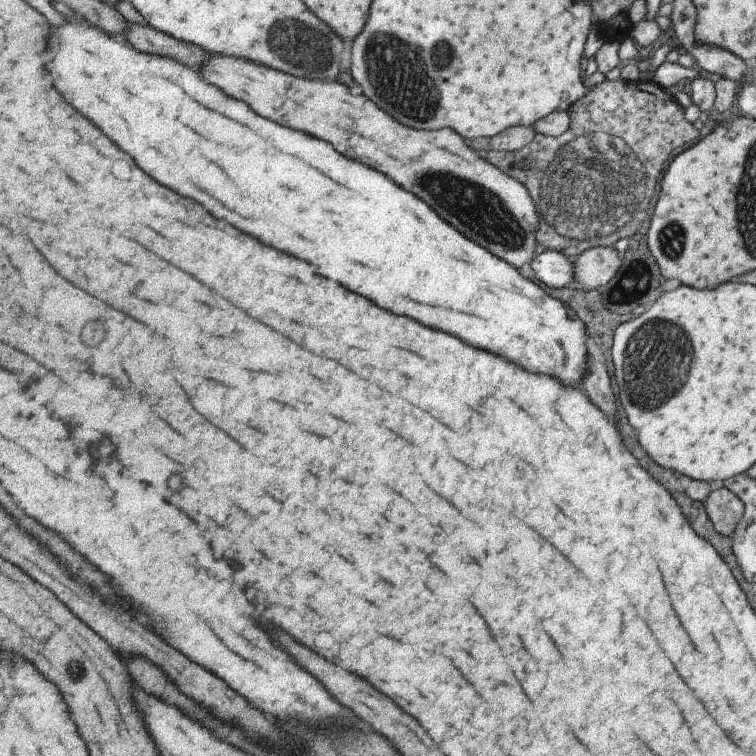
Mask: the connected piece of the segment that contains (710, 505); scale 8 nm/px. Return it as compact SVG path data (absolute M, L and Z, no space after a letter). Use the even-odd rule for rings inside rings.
M723 487L710 492L704 504L708 519L716 532L730 537L744 515L742 500Z

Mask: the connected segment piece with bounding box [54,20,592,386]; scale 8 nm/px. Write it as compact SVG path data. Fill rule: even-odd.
M70 20L64 28L58 28L56 40L60 46L60 52L54 60L56 62L54 64L54 78L58 84L60 82L64 84L66 98L70 98L70 102L74 102L74 106L78 106L78 110L82 110L82 114L86 114L94 124L102 126L102 130L106 130L106 134L110 134L110 138L114 138L114 142L118 142L128 154L134 154L134 158L138 158L138 162L142 162L142 168L148 174L154 174L154 178L158 178L158 182L166 182L166 186L170 186L172 190L178 190L178 194L196 200L198 204L206 206L208 212L218 214L218 218L228 220L230 224L238 226L240 230L246 230L246 234L254 234L254 238L258 238L258 240L262 238L262 242L266 242L270 246L278 246L278 250L282 250L286 254L294 254L296 258L308 260L310 264L318 266L322 270L322 274L326 274L328 278L334 278L336 282L350 286L350 290L358 290L358 294L362 294L366 298L374 298L374 302L382 302L382 306L386 306L388 310L394 310L396 314L406 314L426 326L434 326L436 330L446 330L448 334L458 334L458 338L462 338L464 342L470 342L472 346L482 346L482 350L494 350L494 354L502 354L504 358L514 358L514 362L522 362L522 366L526 366L526 370L538 370L538 374L554 374L556 378L562 378L562 382L566 382L566 386L578 386L582 382L582 378L588 374L588 352L592 347L586 326L566 306L566 302L558 300L556 296L550 296L548 290L544 290L534 280L530 280L530 276L527 277L523 270L514 268L506 260L502 262L502 258L492 254L488 248L484 248L482 244L464 236L460 230L456 230L452 224L448 224L428 202L424 202L416 194L410 194L410 190L402 188L398 182L388 178L384 172L370 168L368 164L358 162L350 156L340 154L332 144L328 144L316 136L310 136L306 132L296 132L296 130L286 128L278 122L262 118L246 102L240 102L232 96L228 98L228 94L224 90L220 90L218 86L212 86L206 78L202 78L200 72L196 74L196 70L192 70L184 64L172 62L165 55L160 55L158 58L158 55L142 54L140 50L134 50L132 46L124 46L122 42L108 36L106 32L100 32L98 28L84 30L80 20L78 22Z

